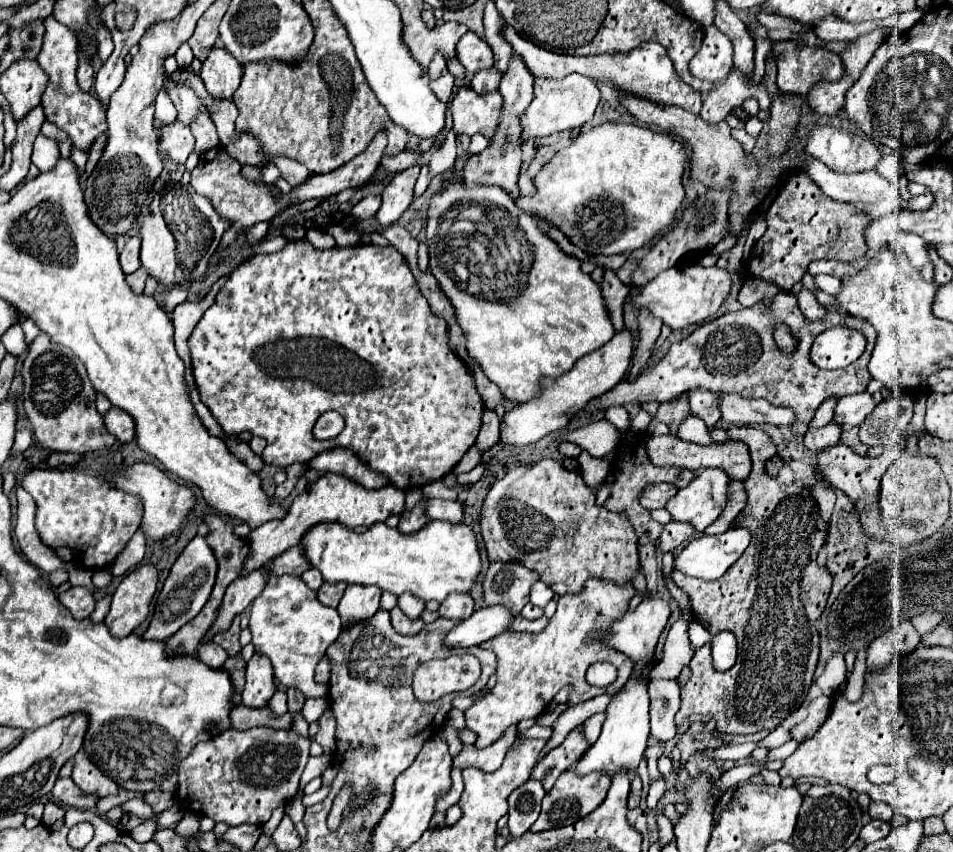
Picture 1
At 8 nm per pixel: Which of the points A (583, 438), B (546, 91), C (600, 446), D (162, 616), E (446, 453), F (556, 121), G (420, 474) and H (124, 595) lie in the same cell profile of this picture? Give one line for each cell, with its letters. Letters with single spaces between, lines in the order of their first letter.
A C
B F
D
E G
H

